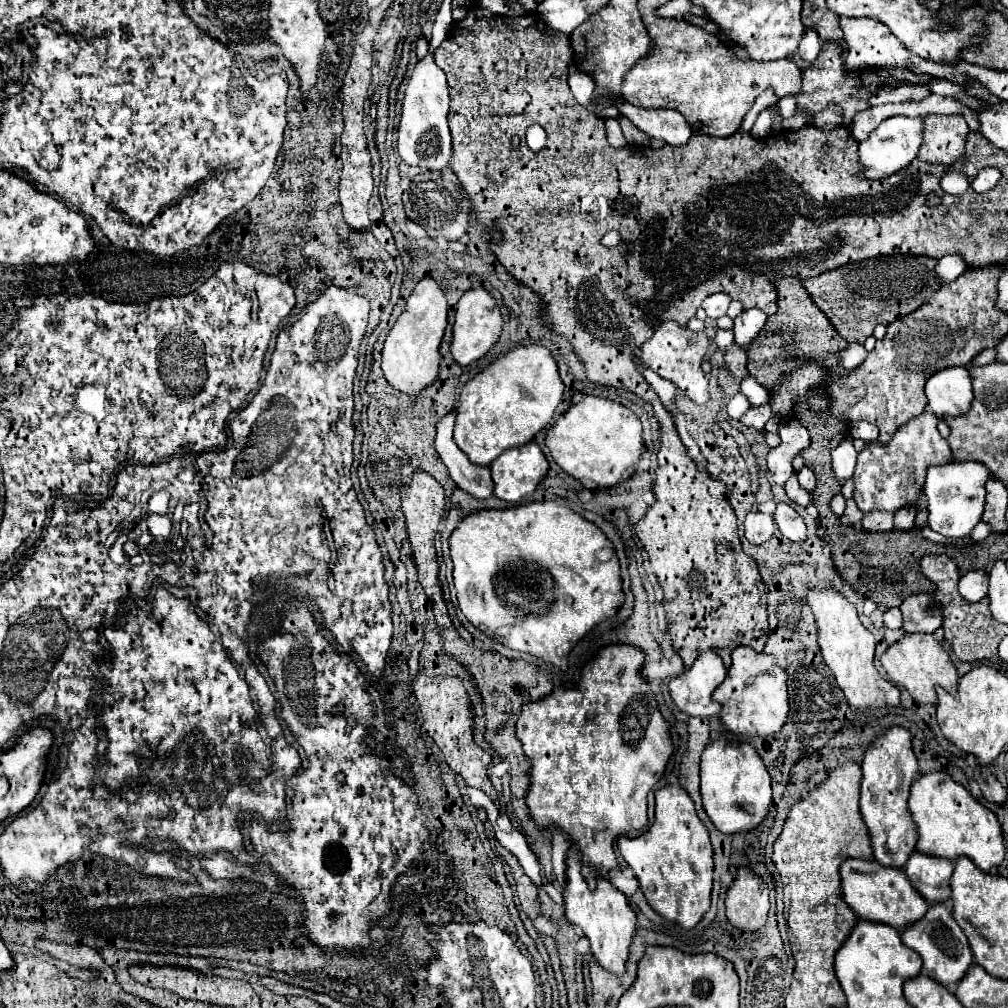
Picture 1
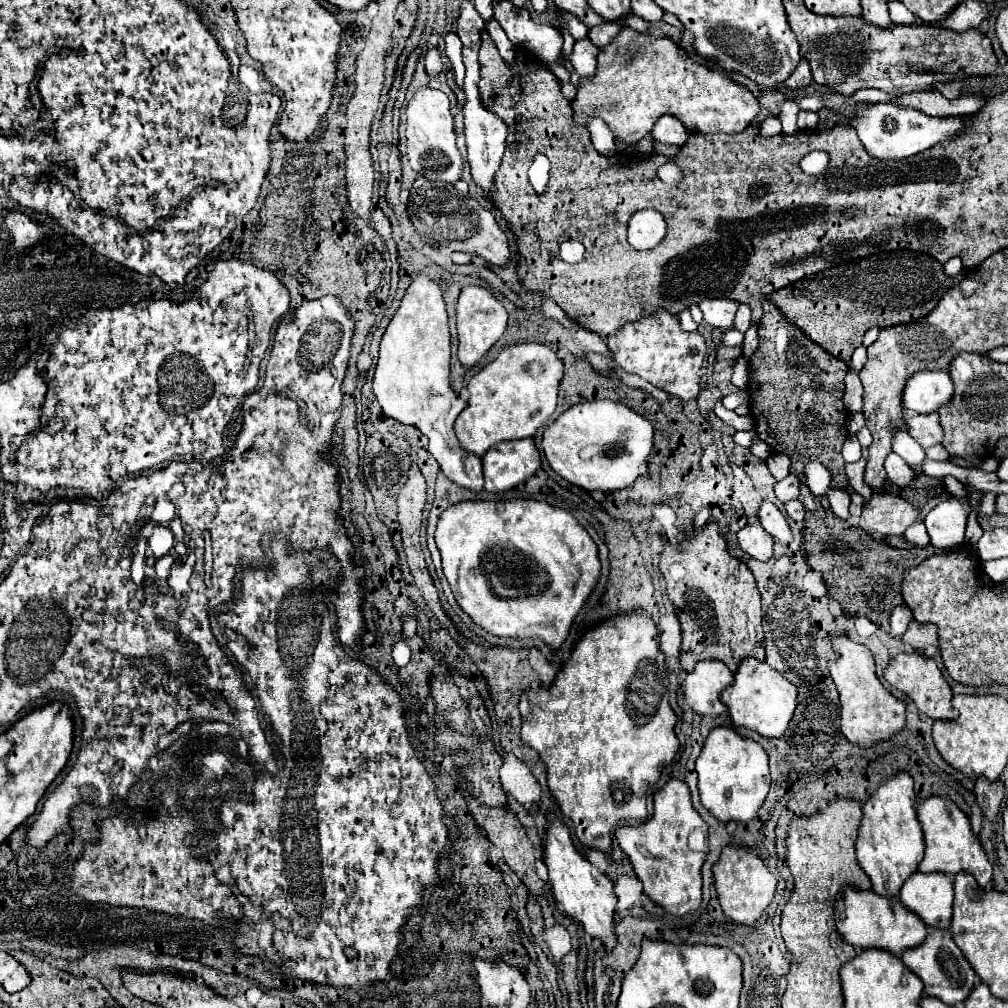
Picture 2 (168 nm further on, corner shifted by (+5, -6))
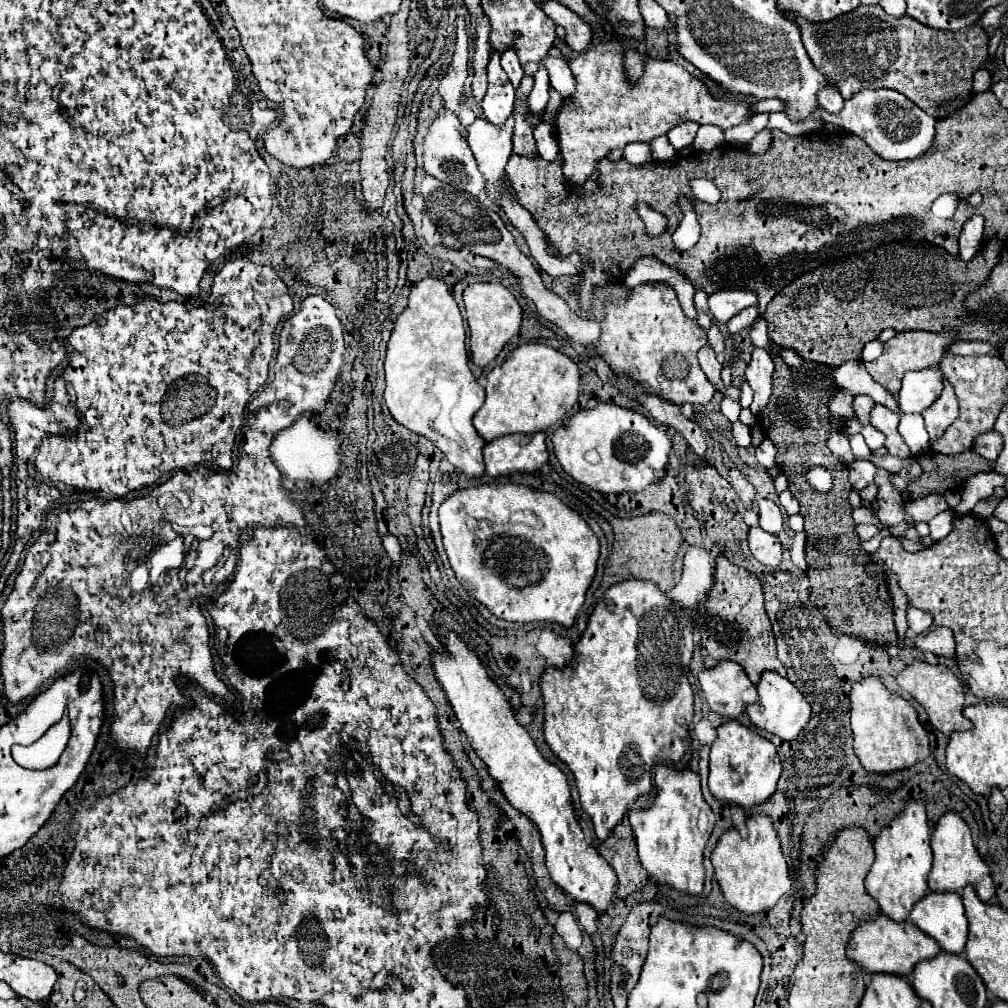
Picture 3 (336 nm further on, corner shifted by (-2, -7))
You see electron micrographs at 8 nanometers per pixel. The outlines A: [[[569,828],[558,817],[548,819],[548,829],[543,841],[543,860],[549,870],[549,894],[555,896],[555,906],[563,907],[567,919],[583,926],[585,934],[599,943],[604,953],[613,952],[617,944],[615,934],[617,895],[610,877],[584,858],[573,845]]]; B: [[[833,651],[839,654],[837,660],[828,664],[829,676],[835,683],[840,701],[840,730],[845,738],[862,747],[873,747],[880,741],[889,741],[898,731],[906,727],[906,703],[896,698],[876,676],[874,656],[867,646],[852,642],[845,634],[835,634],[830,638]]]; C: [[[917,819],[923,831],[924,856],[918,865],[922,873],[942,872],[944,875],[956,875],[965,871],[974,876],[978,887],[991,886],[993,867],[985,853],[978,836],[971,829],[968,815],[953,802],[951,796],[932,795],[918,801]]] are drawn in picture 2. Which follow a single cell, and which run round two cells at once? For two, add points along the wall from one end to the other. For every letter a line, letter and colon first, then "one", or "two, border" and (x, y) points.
A: one
B: one
C: one

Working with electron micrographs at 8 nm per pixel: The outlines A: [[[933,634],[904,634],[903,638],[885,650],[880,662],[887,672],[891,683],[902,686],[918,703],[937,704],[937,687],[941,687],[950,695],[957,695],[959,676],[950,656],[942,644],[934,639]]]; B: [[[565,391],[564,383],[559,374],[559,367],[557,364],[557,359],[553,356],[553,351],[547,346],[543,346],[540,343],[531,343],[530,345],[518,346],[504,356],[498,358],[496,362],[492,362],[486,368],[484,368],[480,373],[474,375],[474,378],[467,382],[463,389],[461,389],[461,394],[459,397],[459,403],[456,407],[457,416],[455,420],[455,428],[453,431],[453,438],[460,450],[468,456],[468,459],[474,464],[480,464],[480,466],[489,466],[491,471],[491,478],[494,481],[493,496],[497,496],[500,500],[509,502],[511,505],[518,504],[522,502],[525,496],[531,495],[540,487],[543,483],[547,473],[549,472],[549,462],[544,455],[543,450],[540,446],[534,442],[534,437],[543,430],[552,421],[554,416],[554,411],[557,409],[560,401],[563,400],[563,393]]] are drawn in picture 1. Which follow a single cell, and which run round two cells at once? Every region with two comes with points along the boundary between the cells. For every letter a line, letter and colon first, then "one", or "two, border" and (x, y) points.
A: one
B: two, border (532, 440), (516, 447), (509, 447), (488, 465)

